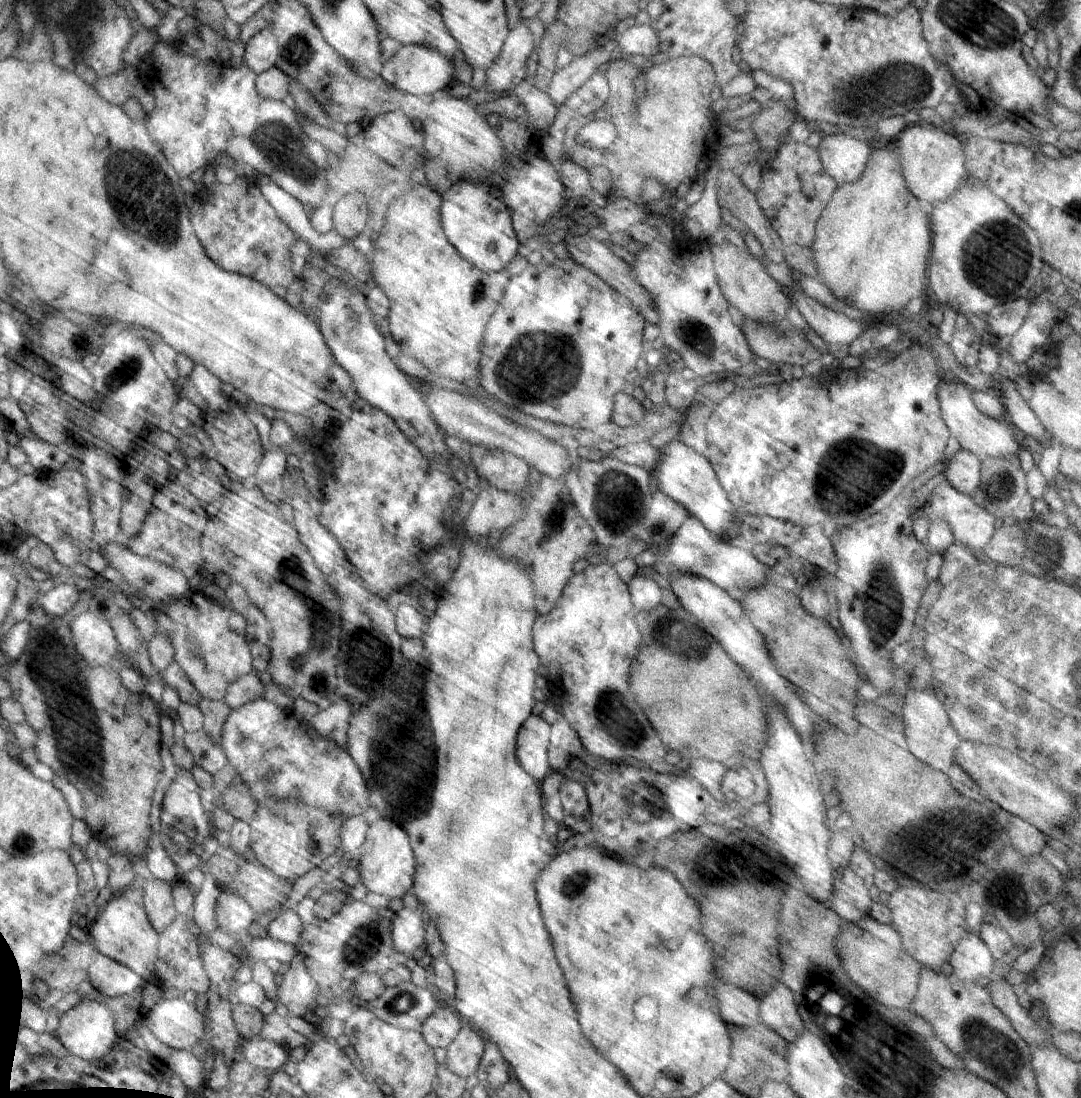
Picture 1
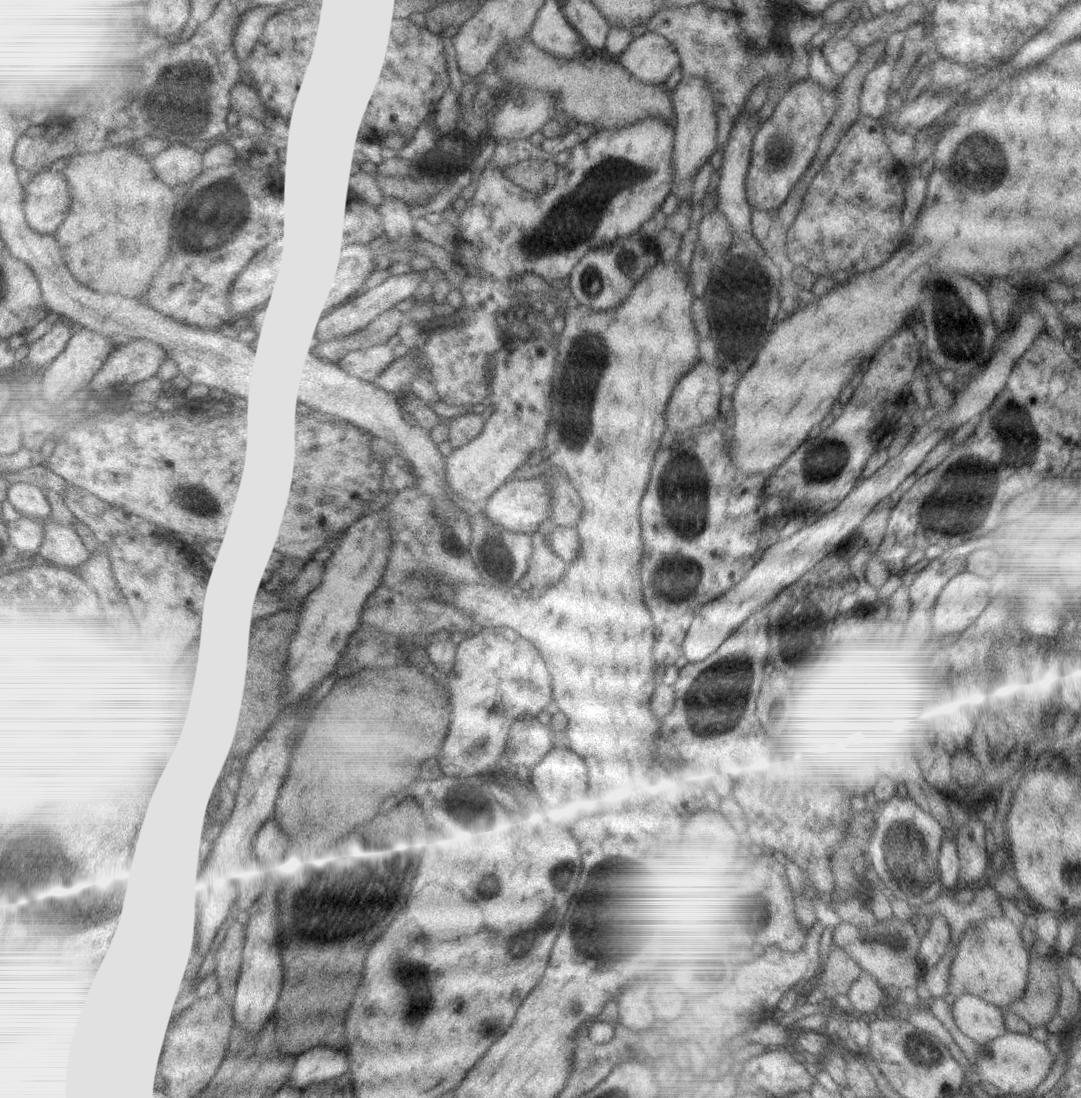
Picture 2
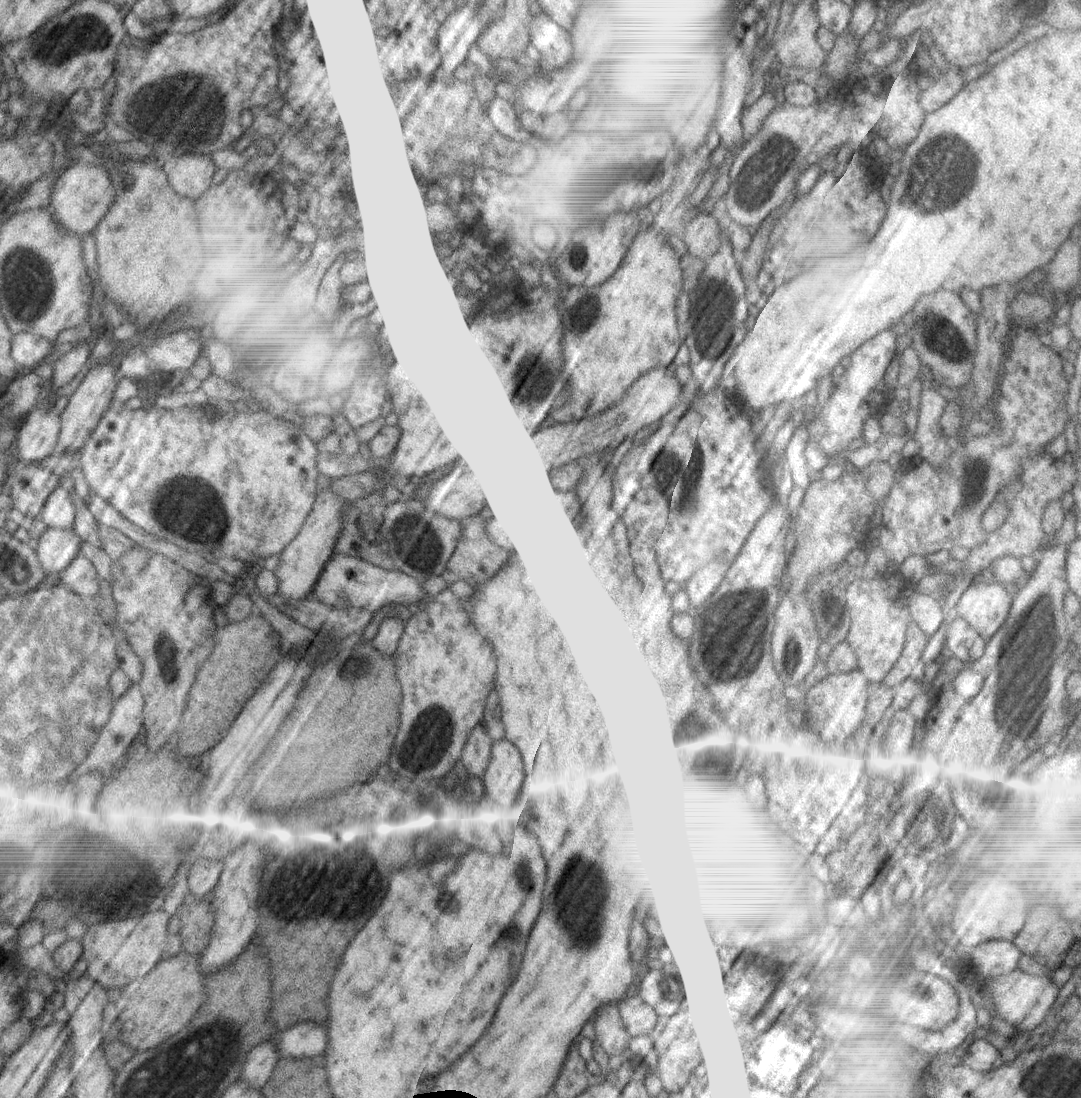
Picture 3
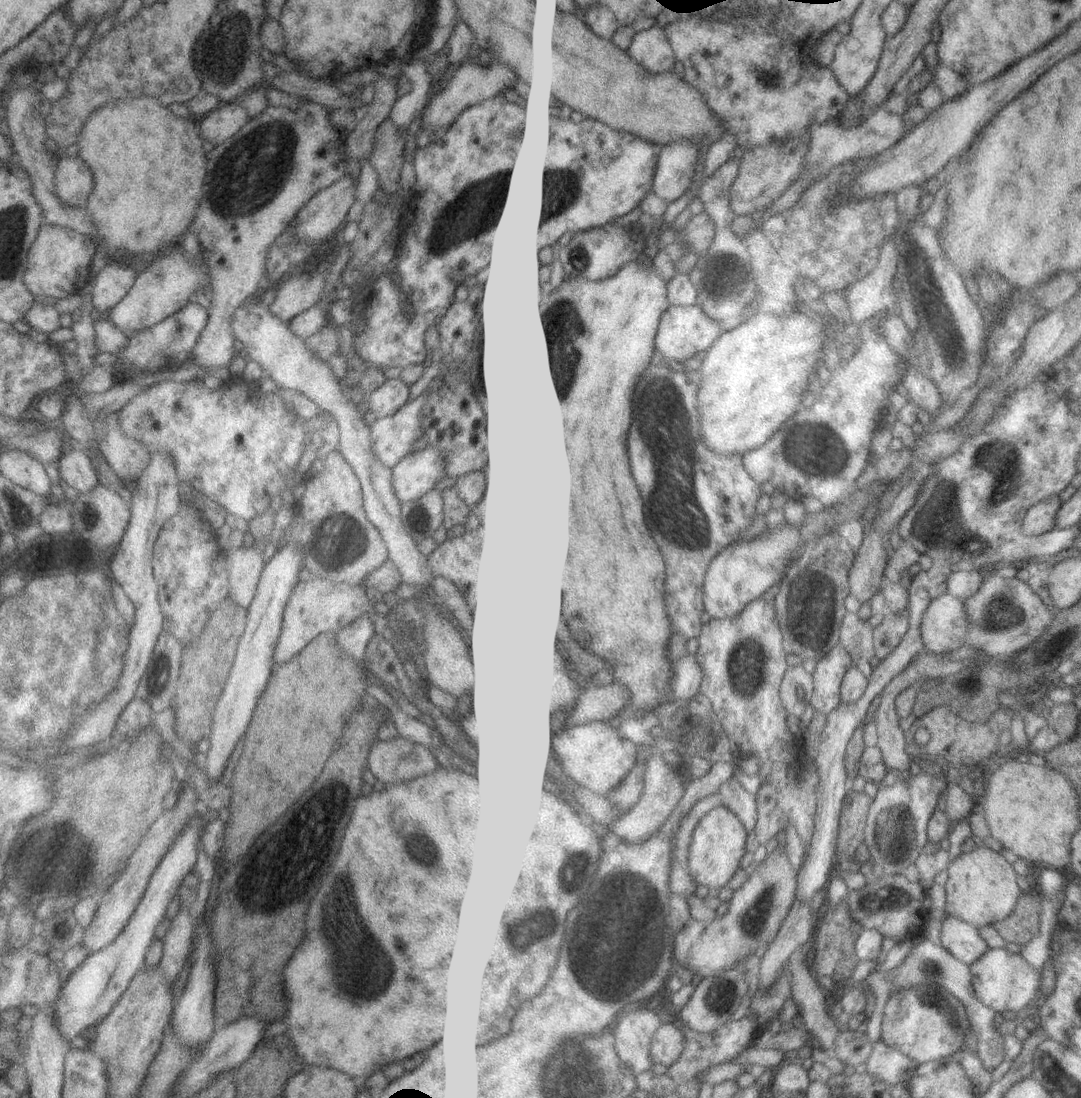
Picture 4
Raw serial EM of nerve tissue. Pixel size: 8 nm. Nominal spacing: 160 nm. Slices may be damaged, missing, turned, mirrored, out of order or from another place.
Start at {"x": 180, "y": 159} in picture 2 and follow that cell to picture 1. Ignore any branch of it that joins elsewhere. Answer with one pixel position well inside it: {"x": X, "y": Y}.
{"x": 842, "y": 158}

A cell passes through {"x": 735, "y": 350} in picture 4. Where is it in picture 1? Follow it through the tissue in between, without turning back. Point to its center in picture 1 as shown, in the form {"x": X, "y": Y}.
{"x": 86, "y": 210}

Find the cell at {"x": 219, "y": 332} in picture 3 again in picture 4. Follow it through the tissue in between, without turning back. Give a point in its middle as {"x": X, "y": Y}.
{"x": 323, "y": 216}

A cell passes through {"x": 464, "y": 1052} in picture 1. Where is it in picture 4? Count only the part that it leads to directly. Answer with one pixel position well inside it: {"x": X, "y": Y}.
{"x": 633, "y": 1033}

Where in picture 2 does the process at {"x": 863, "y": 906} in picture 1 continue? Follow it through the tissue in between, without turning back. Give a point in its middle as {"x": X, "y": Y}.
{"x": 230, "y": 962}

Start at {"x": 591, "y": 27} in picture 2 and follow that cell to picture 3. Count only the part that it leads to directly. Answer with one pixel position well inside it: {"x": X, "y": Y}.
{"x": 560, "y": 0}

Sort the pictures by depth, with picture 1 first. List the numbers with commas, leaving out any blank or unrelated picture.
1, 3, 2, 4

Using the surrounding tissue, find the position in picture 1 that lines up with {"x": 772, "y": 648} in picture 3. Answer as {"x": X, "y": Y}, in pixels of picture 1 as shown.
{"x": 330, "y": 674}

